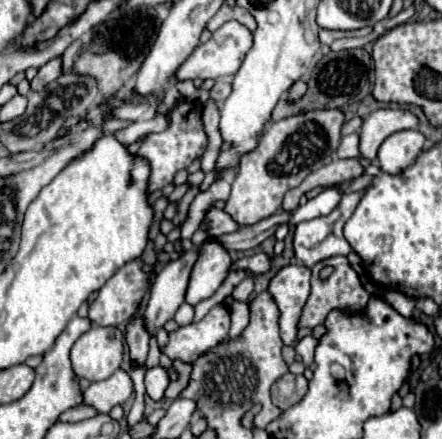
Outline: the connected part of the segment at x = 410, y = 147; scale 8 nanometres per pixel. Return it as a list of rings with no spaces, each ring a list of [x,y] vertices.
[[[402,130],[388,136],[380,150],[378,150],[378,162],[380,168],[386,174],[402,174],[408,166],[412,166],[422,152],[426,144],[426,138],[416,130]]]

